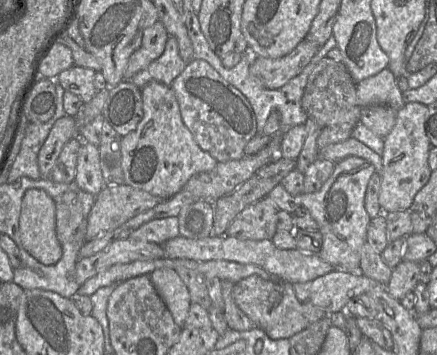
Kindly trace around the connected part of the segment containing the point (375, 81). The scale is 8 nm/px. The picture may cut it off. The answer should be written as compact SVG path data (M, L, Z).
M389 68L357 82L356 96L362 108L387 105L398 110L405 104L403 92L397 85L397 78Z

